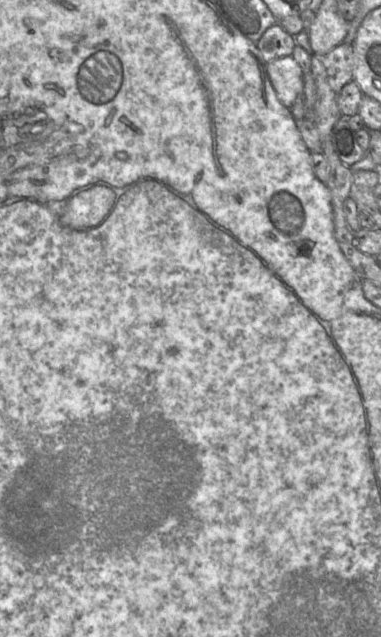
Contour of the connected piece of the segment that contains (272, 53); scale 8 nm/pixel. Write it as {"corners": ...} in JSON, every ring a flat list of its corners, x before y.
{"corners":[[278,23,270,26,257,42,259,50,265,62,291,56,296,45,295,37,287,33]]}

